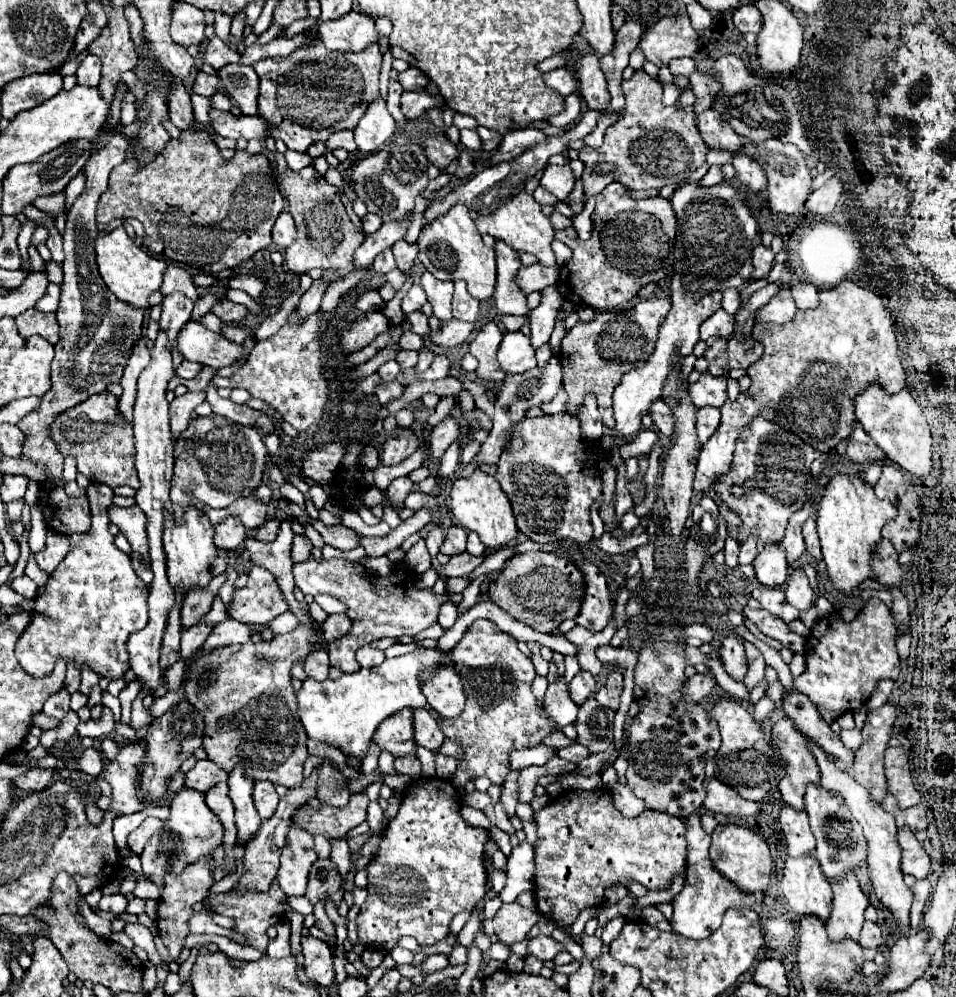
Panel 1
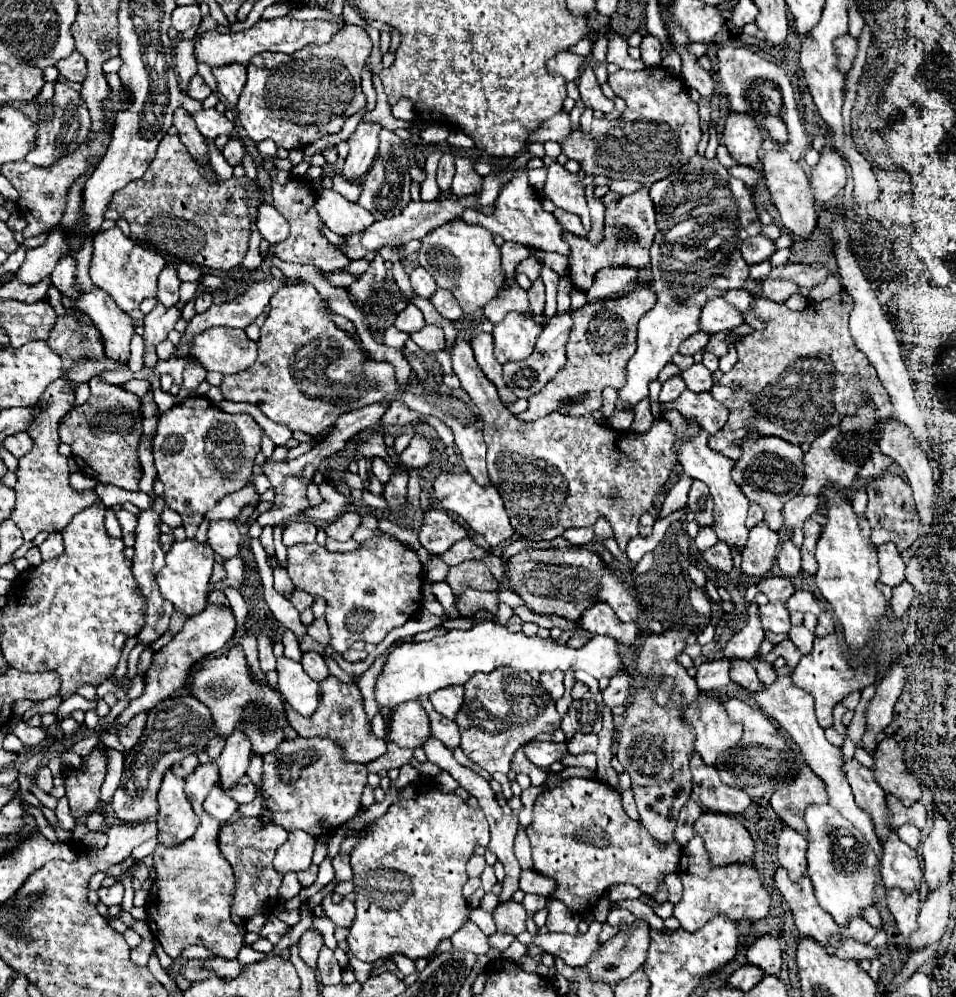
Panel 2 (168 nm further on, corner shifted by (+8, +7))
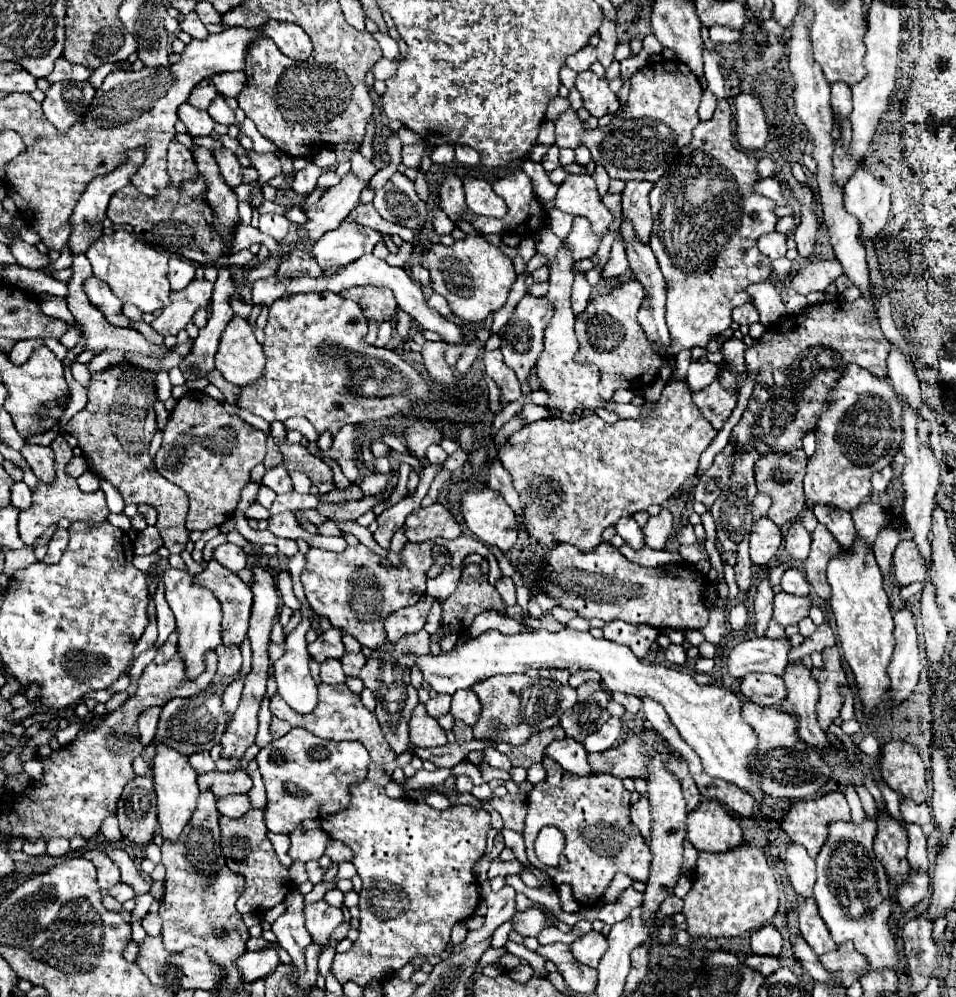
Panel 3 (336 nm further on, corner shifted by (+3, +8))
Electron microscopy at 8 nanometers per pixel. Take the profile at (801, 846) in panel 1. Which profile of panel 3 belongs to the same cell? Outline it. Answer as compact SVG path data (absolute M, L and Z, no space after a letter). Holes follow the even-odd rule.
M791 844L785 852L785 866L795 892L803 898L811 898L815 884L815 860L805 852L805 846Z

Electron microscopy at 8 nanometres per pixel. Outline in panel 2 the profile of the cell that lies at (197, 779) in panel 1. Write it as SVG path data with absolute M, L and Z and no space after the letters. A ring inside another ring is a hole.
M214 737L206 745L206 753L210 761L206 765L198 765L186 781L186 795L194 807L194 811L200 815L200 825L196 833L184 841L184 845L178 845L176 849L168 849L164 845L158 845L154 851L154 883L148 893L148 927L152 935L160 941L162 949L170 957L178 957L186 945L204 945L212 953L224 959L236 959L238 951L244 947L244 933L238 925L230 921L230 903L232 903L232 889L234 889L234 873L224 855L218 849L218 831L220 823L214 817L208 817L202 809L204 797L210 793L210 789L218 781L218 767L216 759L222 751L224 743L220 737Z

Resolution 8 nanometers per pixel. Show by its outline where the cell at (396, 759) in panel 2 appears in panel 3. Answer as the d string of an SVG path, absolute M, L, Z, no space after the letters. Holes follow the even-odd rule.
M471 740L467 744L453 742L441 748L417 748L415 756L433 762L437 768L453 768L455 764L465 760L471 750L485 750L489 746L493 746L493 740Z

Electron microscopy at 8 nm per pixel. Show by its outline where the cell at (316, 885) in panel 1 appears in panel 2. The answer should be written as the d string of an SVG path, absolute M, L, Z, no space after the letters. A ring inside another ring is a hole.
M312 863L308 869L304 869L304 871L296 873L296 875L298 875L300 885L302 885L302 887L308 887L308 885L312 885L312 883L316 881L316 873L318 873L318 865Z

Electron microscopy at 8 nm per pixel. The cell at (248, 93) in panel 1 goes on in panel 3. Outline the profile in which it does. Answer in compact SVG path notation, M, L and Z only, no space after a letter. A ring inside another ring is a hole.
M221 72L221 74L215 74L211 80L221 96L237 96L245 86L243 72Z

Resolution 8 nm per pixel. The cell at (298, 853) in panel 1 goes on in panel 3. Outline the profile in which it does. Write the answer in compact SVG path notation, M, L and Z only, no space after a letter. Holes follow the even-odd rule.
M295 828L289 836L291 836L289 856L293 860L301 860L301 862L319 860L325 854L325 848L331 842L327 832L323 832L321 828L315 828L315 830Z

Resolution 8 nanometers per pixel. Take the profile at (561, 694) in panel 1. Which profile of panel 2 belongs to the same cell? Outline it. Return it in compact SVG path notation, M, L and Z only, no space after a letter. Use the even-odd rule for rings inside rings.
M556 669L556 671L550 671L550 673L542 673L540 683L550 693L554 703L564 695L564 673L562 671Z

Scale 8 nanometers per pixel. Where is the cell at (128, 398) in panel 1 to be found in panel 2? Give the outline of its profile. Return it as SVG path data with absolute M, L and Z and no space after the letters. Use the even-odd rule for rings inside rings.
M94 287L90 293L84 293L80 295L80 299L73 302L69 298L63 296L62 303L66 309L70 307L75 307L88 313L94 321L94 325L100 329L102 337L104 337L104 345L106 345L106 357L110 357L112 361L118 361L118 363L128 363L130 359L130 341L132 341L132 335L134 335L134 319L124 313L110 297L108 293L104 293L102 289Z

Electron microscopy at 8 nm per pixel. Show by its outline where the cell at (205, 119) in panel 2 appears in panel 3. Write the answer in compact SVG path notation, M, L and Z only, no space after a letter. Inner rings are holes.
M187 102L181 104L181 108L177 108L177 116L187 126L187 132L191 136L209 136L215 128L215 122L207 112L199 112Z

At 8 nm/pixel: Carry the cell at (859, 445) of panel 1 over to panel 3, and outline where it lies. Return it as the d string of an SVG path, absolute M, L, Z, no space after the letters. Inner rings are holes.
M889 466L889 468L883 468L879 474L871 476L871 482L873 482L873 492L875 492L875 494L881 494L881 492L887 488L887 484L889 484L891 476L893 476L893 468L891 468L891 466Z

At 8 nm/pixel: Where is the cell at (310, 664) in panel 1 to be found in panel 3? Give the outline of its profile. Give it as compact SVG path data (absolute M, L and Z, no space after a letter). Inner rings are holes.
M339 660L321 662L321 680L325 684L345 684L345 674Z

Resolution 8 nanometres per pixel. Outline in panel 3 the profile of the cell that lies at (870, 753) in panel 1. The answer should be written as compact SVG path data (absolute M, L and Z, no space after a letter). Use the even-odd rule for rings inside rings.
M905 604L901 610L895 612L895 652L891 658L891 664L887 668L891 678L891 698L889 702L899 704L905 700L915 684L919 682L919 648L917 648L917 630L915 630L915 618L911 608Z

